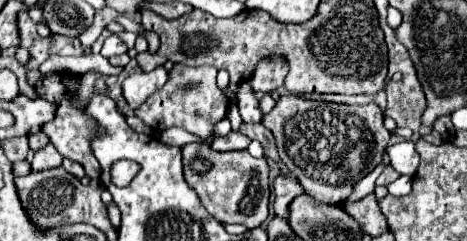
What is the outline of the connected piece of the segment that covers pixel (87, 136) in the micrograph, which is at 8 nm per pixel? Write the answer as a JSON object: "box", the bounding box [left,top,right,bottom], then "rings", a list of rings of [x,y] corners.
{"box":[42,84,98,178],"rings":[[[76,84],[74,90],[66,92],[66,96],[62,96],[62,102],[56,106],[54,120],[50,120],[48,124],[44,124],[42,126],[42,132],[50,138],[50,142],[54,142],[54,146],[58,148],[58,152],[64,158],[70,158],[70,160],[80,162],[84,166],[88,178],[98,178],[98,160],[94,158],[92,146],[90,146],[92,138],[98,134],[98,124],[90,118],[90,114],[86,114],[84,106],[80,106],[80,100],[78,100],[78,84]]]}

